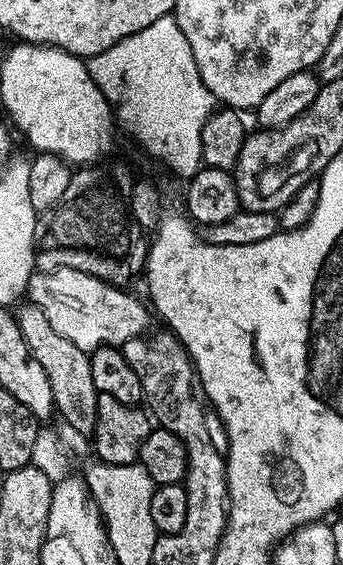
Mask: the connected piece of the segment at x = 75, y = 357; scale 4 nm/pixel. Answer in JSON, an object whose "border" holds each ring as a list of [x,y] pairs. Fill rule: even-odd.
{"border":[[[29,302],[19,303],[16,315],[20,334],[24,334],[24,342],[28,342],[30,356],[40,362],[44,374],[48,374],[48,386],[52,386],[57,415],[66,419],[65,427],[75,428],[80,434],[93,433],[100,393],[96,390],[96,382],[92,382],[90,353],[80,350],[76,342],[68,342],[68,338],[56,334],[56,330],[52,330],[52,322],[44,318],[44,314],[36,305]]]}

